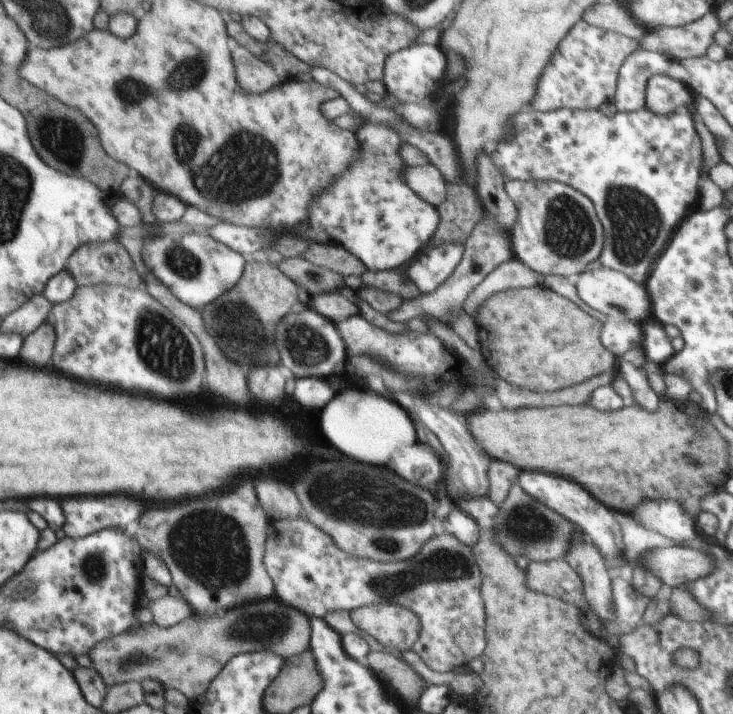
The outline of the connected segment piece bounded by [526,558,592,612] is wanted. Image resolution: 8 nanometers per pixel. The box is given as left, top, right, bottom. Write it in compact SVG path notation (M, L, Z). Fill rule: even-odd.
M564 558L532 561L528 565L526 581L534 592L548 592L552 596L568 596L568 602L582 611L592 610L583 589L583 579Z

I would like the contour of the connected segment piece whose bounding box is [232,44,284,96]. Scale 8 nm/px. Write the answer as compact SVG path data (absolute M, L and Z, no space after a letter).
M235 44L232 49L235 73L243 91L260 96L271 88L282 84L284 78L276 68L265 60L260 60L251 49Z

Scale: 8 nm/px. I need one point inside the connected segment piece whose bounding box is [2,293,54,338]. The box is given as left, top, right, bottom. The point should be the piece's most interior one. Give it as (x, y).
(26, 320)

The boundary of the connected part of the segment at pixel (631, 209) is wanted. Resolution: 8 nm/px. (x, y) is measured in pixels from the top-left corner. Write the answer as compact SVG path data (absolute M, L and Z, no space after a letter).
M644 107L631 113L618 111L611 117L602 115L598 109L541 113L524 108L518 120L512 120L512 128L516 128L512 140L496 148L492 162L510 181L560 181L584 193L595 203L606 233L606 245L599 261L604 267L623 272L645 285L654 260L663 254L674 228L698 196L703 156L700 156L701 138L694 130L692 119L686 107L678 107L669 115L654 114Z

